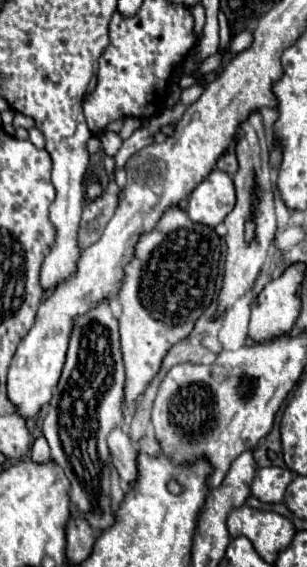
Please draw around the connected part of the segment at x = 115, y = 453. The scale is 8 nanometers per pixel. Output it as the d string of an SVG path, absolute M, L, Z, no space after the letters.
M124 429L112 431L108 437L112 463L120 473L120 479L132 485L138 479L138 447Z

